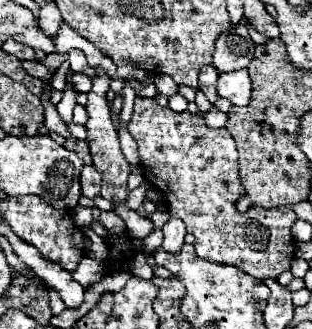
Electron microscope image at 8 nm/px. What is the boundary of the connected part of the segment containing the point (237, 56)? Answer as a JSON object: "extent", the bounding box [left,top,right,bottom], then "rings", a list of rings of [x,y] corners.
{"extent":[213,24,255,72],"rings":[[[243,24],[231,26],[215,42],[213,66],[219,72],[231,72],[231,70],[247,68],[251,58],[253,58],[253,50],[255,50],[255,44],[249,36],[247,26],[243,26]]]}

